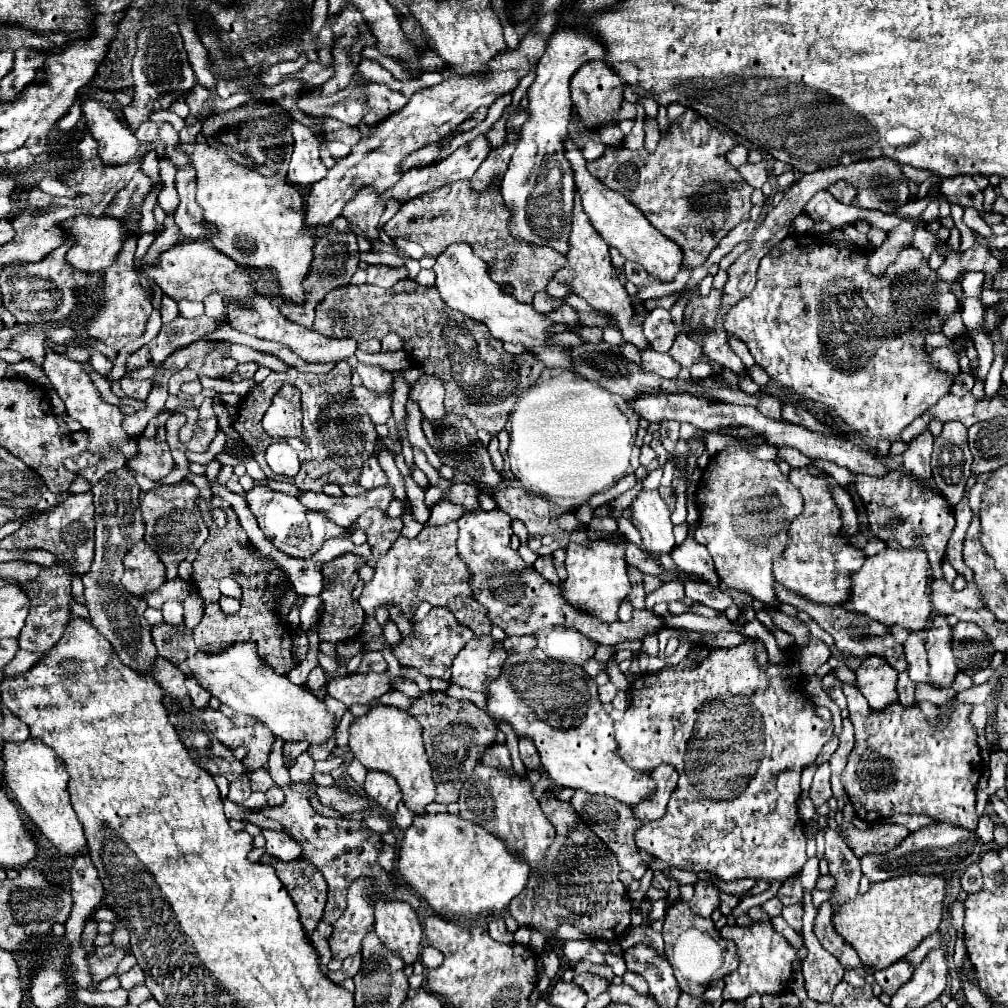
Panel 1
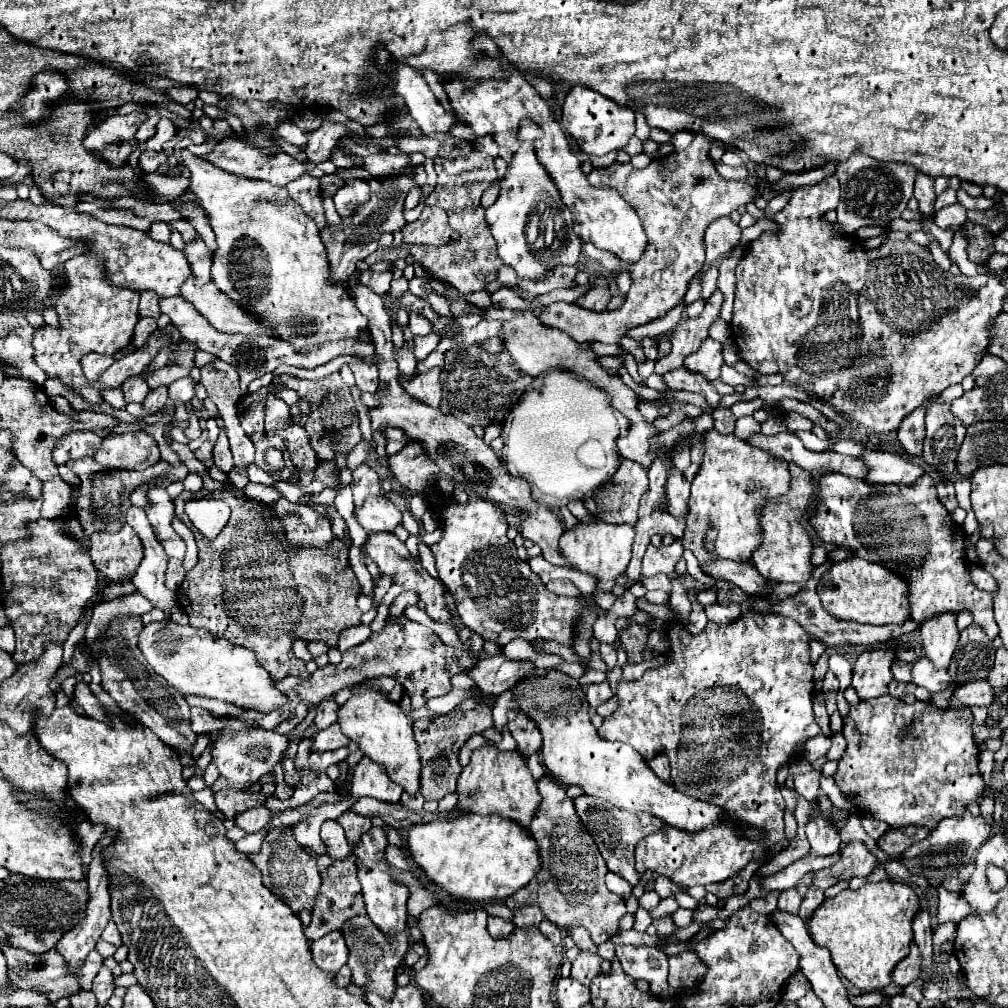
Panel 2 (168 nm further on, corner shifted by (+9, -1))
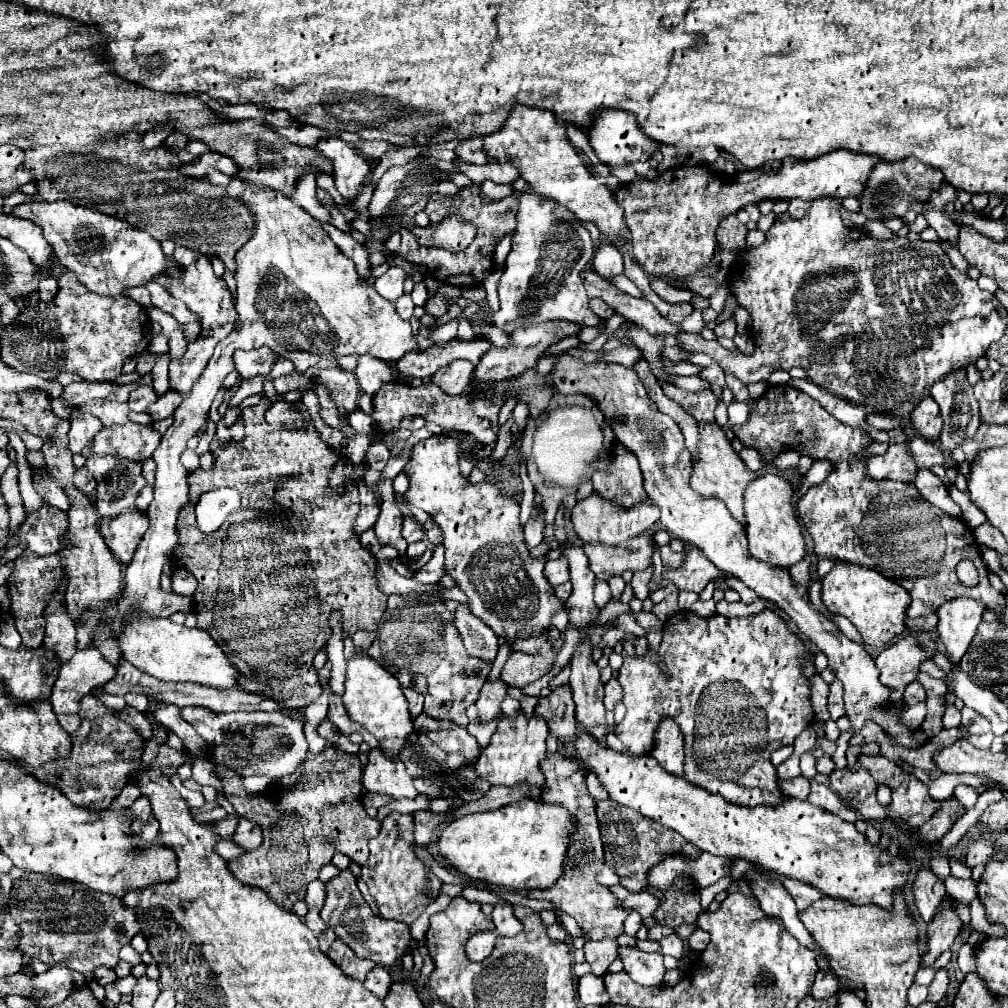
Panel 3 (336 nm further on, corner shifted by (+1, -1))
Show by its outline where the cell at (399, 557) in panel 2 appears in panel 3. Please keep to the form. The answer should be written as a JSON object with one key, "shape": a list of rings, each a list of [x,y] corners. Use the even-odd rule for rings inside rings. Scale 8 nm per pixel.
{"shape":[[[384,479],[378,483],[378,493],[380,493],[380,499],[382,499],[382,511],[378,515],[378,521],[374,525],[374,531],[376,531],[376,537],[380,541],[380,545],[390,545],[394,549],[398,549],[400,555],[406,553],[406,547],[408,543],[402,539],[400,535],[400,519],[394,521],[394,511],[398,511],[398,507],[394,505],[394,491],[392,491],[392,481],[390,479]]]}

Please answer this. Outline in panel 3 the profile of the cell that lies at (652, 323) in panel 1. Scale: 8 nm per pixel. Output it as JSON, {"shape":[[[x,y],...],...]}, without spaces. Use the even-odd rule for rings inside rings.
{"shape":[[[798,197],[792,199],[788,211],[778,215],[774,225],[768,229],[766,241],[760,247],[746,249],[744,253],[740,253],[736,263],[732,265],[728,277],[732,281],[732,295],[736,297],[740,307],[744,307],[750,313],[750,317],[752,317],[750,339],[754,339],[754,343],[758,339],[758,347],[760,347],[762,357],[756,357],[756,351],[754,351],[752,355],[738,353],[738,360],[731,360],[731,351],[722,347],[718,341],[706,341],[706,339],[702,339],[702,335],[690,335],[690,333],[680,333],[678,335],[678,343],[680,343],[682,351],[696,351],[696,353],[710,355],[724,372],[732,373],[736,379],[740,379],[746,385],[748,383],[756,383],[756,381],[766,381],[776,369],[788,371],[794,363],[800,361],[800,363],[806,363],[804,369],[810,375],[808,379],[812,383],[816,383],[818,387],[826,389],[828,393],[832,393],[836,389],[836,397],[848,399],[848,401],[856,401],[856,403],[864,403],[864,407],[874,409],[874,413],[880,413],[880,415],[886,415],[886,417],[898,417],[898,419],[908,417],[910,411],[926,395],[930,395],[930,387],[938,379],[946,377],[952,371],[966,369],[968,365],[974,365],[980,357],[986,355],[986,349],[990,347],[990,343],[998,341],[1004,335],[1004,329],[1006,329],[1006,309],[1000,305],[1000,301],[992,293],[980,289],[976,285],[976,281],[970,279],[966,273],[956,271],[950,265],[950,259],[942,251],[940,243],[922,241],[922,239],[908,241],[906,237],[892,239],[892,241],[878,241],[878,239],[870,237],[866,231],[850,229],[850,227],[846,227],[842,223],[840,199],[836,199],[836,197],[820,197],[820,199],[812,199],[812,201],[804,201],[804,199],[798,199]],[[790,353],[796,355],[794,363],[790,363],[786,359],[786,355],[790,355]]]}

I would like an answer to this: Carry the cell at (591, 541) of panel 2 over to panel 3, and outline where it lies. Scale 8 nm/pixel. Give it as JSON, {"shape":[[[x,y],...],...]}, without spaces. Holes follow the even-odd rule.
{"shape":[[[592,493],[588,499],[584,501],[578,501],[576,507],[572,509],[572,525],[574,525],[574,531],[576,535],[580,537],[580,541],[584,545],[588,543],[600,543],[600,545],[620,545],[622,541],[628,541],[644,531],[648,531],[656,521],[660,519],[658,515],[658,509],[646,501],[646,503],[640,503],[632,509],[620,509],[608,501],[604,501],[602,497],[598,497],[596,493]]]}

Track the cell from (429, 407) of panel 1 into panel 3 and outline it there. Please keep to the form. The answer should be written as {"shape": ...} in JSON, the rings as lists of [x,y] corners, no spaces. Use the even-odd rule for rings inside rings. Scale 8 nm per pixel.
{"shape":[[[452,361],[444,367],[440,367],[430,379],[434,385],[438,385],[446,395],[462,395],[466,385],[470,383],[474,373],[474,365],[470,361]]]}

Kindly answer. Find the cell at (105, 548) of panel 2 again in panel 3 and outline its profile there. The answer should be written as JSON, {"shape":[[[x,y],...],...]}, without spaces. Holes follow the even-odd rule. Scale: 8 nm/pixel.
{"shape":[[[126,509],[118,517],[100,519],[100,533],[112,551],[112,555],[126,567],[142,541],[142,535],[148,531],[146,515],[138,509]]]}

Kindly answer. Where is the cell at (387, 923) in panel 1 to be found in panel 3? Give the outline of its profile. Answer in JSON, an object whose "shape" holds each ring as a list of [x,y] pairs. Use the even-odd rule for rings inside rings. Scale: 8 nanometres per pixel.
{"shape":[[[388,815],[382,821],[378,837],[370,839],[370,857],[366,865],[362,865],[362,879],[366,881],[368,891],[376,901],[380,917],[402,921],[406,925],[412,925],[420,917],[420,913],[438,897],[442,885],[438,877],[426,877],[428,867],[412,853],[412,829],[412,815]]]}

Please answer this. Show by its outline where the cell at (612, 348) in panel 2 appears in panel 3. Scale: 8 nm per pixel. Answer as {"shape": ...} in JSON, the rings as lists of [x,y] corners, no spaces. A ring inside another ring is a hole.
{"shape":[[[698,375],[686,377],[686,376],[675,376],[672,378],[674,385],[676,385],[680,389],[684,389],[686,391],[700,391],[709,387],[706,381],[702,381],[698,377]]]}

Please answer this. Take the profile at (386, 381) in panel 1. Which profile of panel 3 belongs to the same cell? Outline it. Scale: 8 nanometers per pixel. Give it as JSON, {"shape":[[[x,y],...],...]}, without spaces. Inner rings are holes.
{"shape":[[[370,355],[358,357],[358,367],[356,367],[354,375],[358,379],[360,389],[368,395],[376,395],[380,391],[380,387],[392,379],[392,371],[386,365],[386,361],[374,359]]]}

